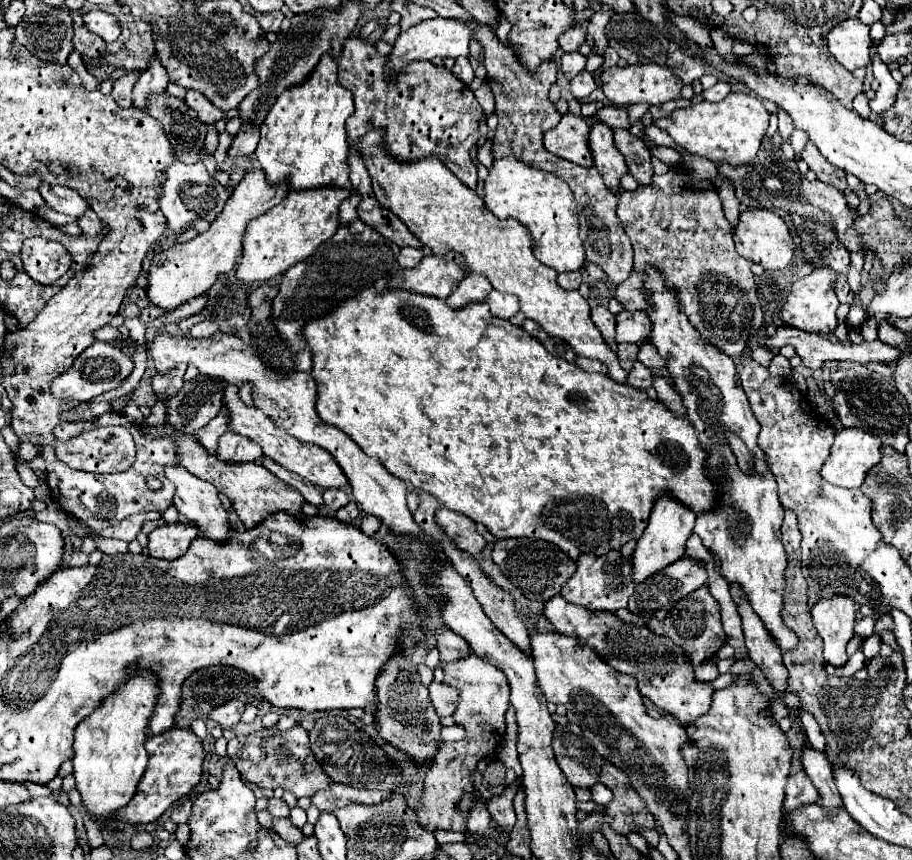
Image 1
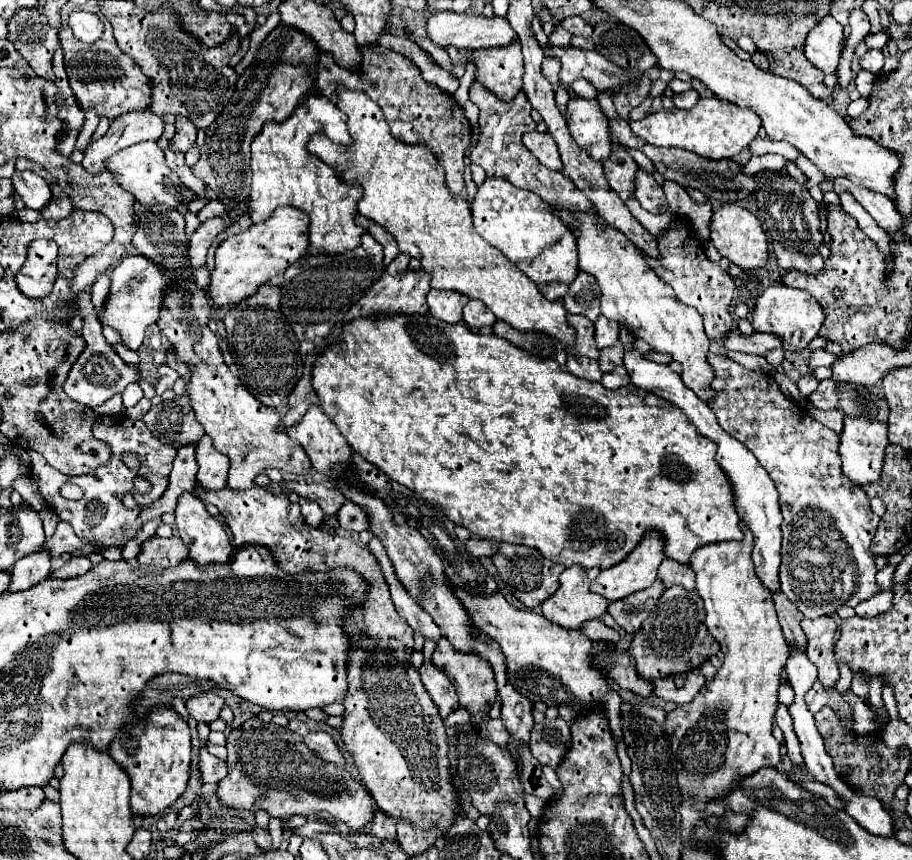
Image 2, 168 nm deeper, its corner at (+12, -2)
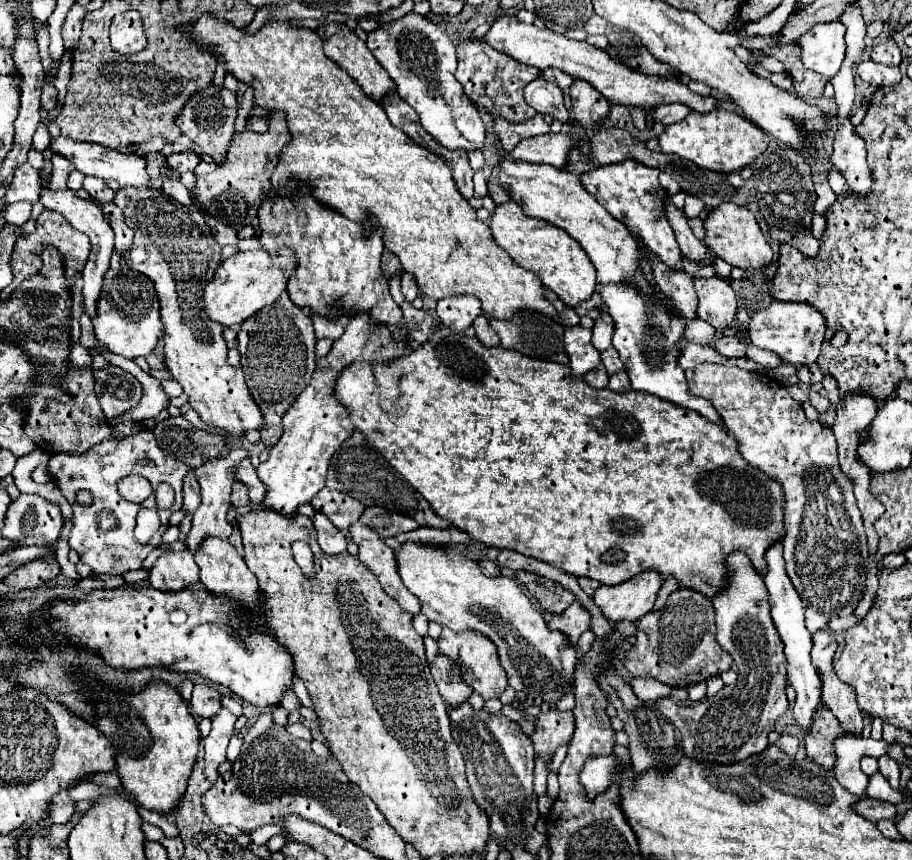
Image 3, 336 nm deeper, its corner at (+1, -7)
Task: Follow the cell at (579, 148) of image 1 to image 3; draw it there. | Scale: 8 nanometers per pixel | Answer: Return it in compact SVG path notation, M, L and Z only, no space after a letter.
M549 132L521 140L519 146L511 152L511 156L523 162L537 162L565 168L569 164L569 150L571 150L571 138L567 132L559 134Z

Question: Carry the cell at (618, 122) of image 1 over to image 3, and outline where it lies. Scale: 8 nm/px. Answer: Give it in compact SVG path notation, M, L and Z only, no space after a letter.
M711 110L705 114L691 112L683 122L669 124L663 134L659 134L659 148L665 154L679 154L685 160L695 162L701 168L735 172L749 166L769 144L769 136L747 118L729 110Z

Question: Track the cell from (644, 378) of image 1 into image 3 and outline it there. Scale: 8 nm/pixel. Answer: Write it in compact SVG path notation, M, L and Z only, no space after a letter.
M621 370L621 372L613 374L613 376L609 378L609 388L611 388L613 392L629 392L629 390L631 390L631 382L629 382L627 372Z

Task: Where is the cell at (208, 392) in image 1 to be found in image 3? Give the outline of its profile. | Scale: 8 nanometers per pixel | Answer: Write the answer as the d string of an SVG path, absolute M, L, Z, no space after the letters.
M171 416L167 420L161 420L155 426L153 434L165 454L185 462L191 468L197 468L203 462L217 458L225 448L225 438L221 438L219 432L195 428L183 416Z

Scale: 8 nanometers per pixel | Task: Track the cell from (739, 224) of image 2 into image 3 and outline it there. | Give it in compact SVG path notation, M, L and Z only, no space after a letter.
M721 202L705 220L705 228L707 228L707 234L705 234L705 244L719 256L723 258L727 264L731 266L737 266L737 268L765 268L771 264L773 260L773 250L771 246L767 244L755 216L743 208L743 206L737 206L733 202Z

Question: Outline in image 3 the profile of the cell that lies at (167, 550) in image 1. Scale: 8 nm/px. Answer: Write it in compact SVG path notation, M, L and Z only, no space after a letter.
M189 550L163 552L149 572L149 584L157 590L181 590L199 580L199 570Z

